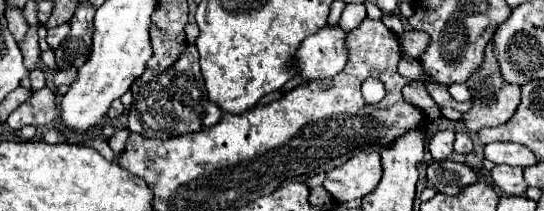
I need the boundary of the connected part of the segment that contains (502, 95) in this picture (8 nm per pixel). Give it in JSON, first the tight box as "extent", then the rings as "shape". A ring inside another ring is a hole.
{"extent":[464,44,520,132],"shape":[[[488,44],[486,48],[486,58],[484,64],[470,76],[470,80],[466,82],[468,90],[472,92],[472,108],[464,114],[464,124],[466,128],[470,128],[472,132],[480,132],[482,128],[496,128],[506,124],[506,120],[510,120],[510,116],[514,116],[514,112],[518,110],[520,104],[520,88],[516,88],[514,84],[508,84],[500,78],[500,70],[498,70],[498,62],[496,56],[492,52],[492,44]]]}

